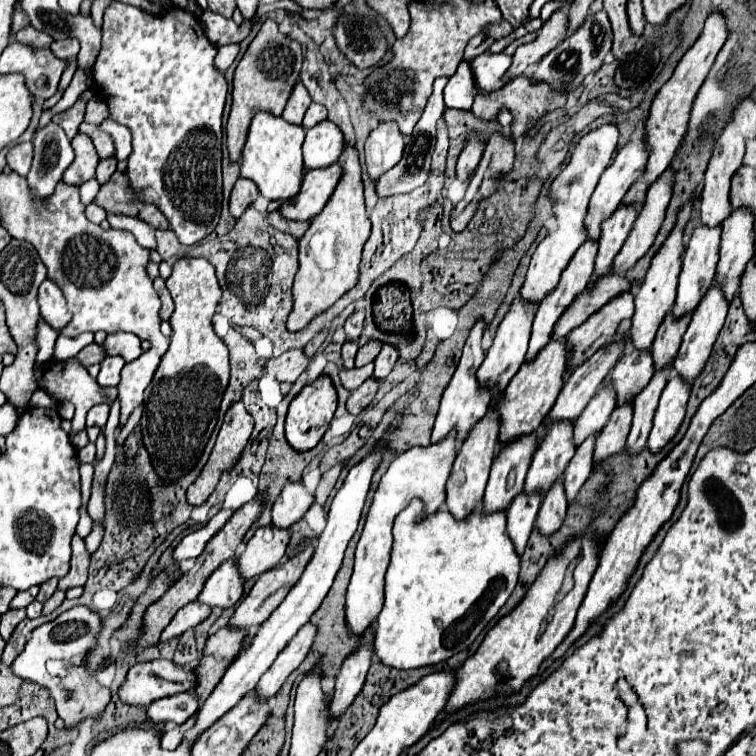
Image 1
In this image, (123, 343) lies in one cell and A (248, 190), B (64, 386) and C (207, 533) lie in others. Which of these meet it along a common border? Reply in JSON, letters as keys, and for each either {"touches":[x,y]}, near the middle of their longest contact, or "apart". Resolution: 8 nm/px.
{"A":"apart","B":"apart","C":"apart"}

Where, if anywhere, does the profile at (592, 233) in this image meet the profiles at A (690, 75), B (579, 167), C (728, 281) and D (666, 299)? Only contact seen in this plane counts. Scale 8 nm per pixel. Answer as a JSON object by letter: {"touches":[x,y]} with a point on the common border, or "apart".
{"A":{"touches":[643,167]},"B":{"touches":[591,195]},"C":"apart","D":"apart"}

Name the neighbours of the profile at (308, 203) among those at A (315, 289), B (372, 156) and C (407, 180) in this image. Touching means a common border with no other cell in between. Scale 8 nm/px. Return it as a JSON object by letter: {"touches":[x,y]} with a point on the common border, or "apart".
{"A":{"touches":[332,192]},"B":"apart","C":"apart"}

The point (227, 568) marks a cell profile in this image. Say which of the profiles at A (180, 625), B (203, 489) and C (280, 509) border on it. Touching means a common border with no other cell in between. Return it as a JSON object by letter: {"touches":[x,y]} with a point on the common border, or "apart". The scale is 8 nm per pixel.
{"A":{"touches":[205,602]},"B":"apart","C":"apart"}

